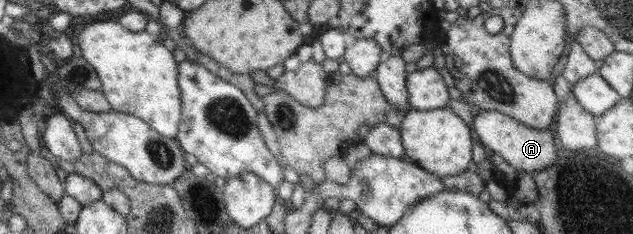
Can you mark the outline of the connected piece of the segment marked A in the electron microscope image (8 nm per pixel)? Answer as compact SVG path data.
M480 110L473 118L472 133L478 135L480 143L491 154L500 155L518 171L522 170L532 174L534 170L542 170L546 166L554 164L554 160L558 156L554 132L550 128L548 125L546 129L534 129L534 127L530 127L498 110Z

